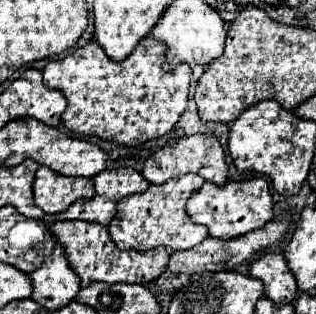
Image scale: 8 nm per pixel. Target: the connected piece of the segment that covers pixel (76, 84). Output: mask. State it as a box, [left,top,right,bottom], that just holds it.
[42,36,190,146]

